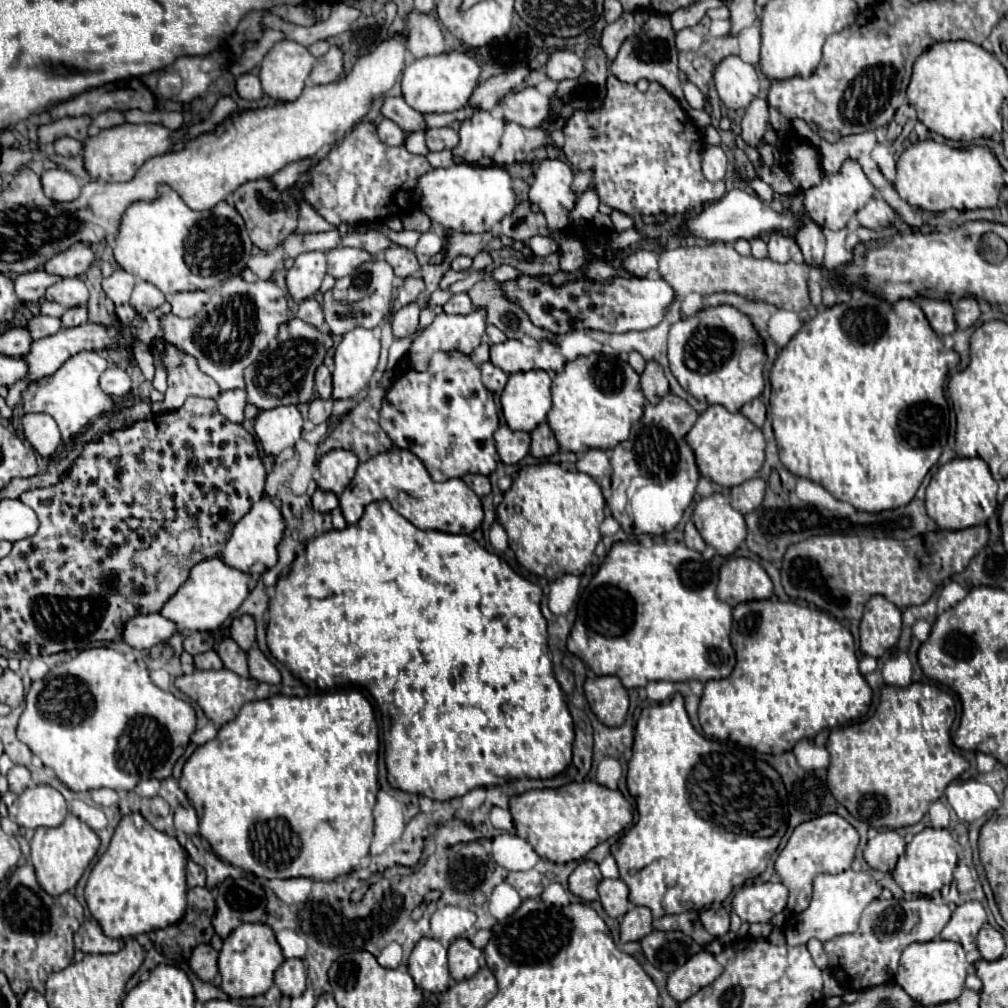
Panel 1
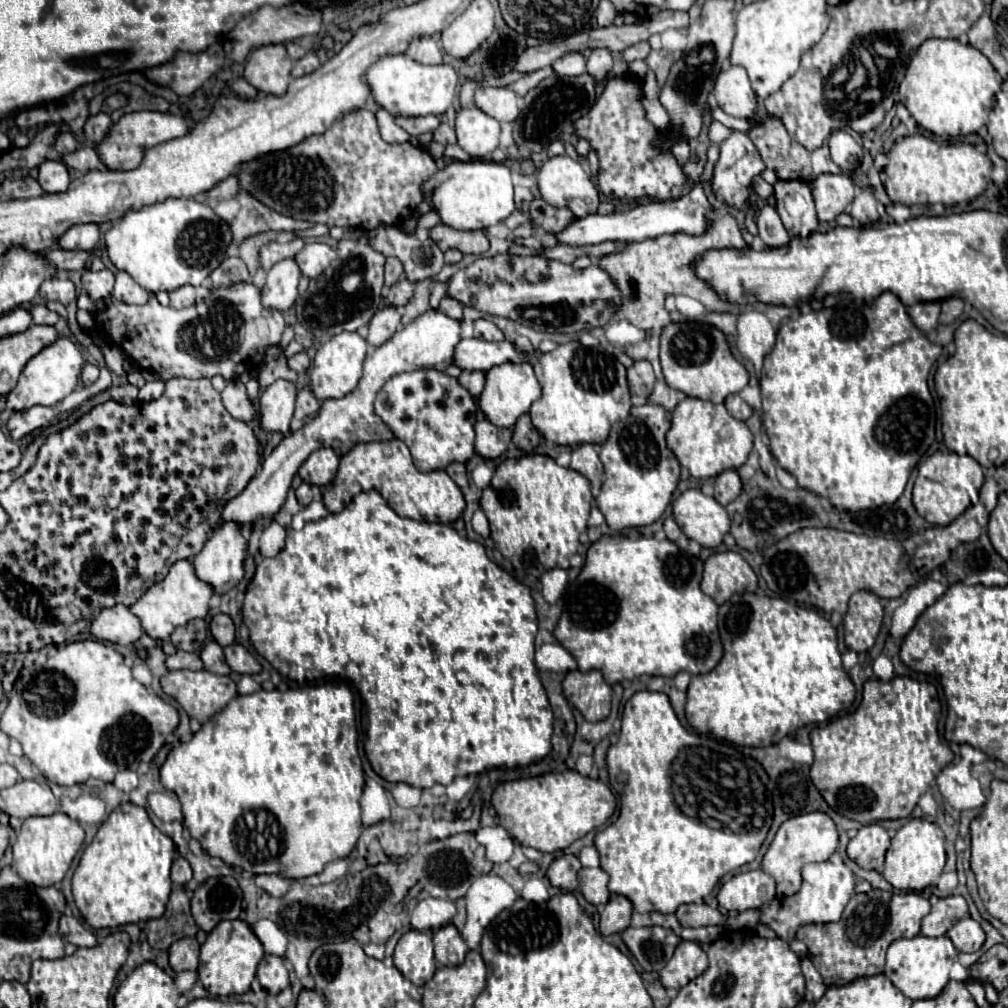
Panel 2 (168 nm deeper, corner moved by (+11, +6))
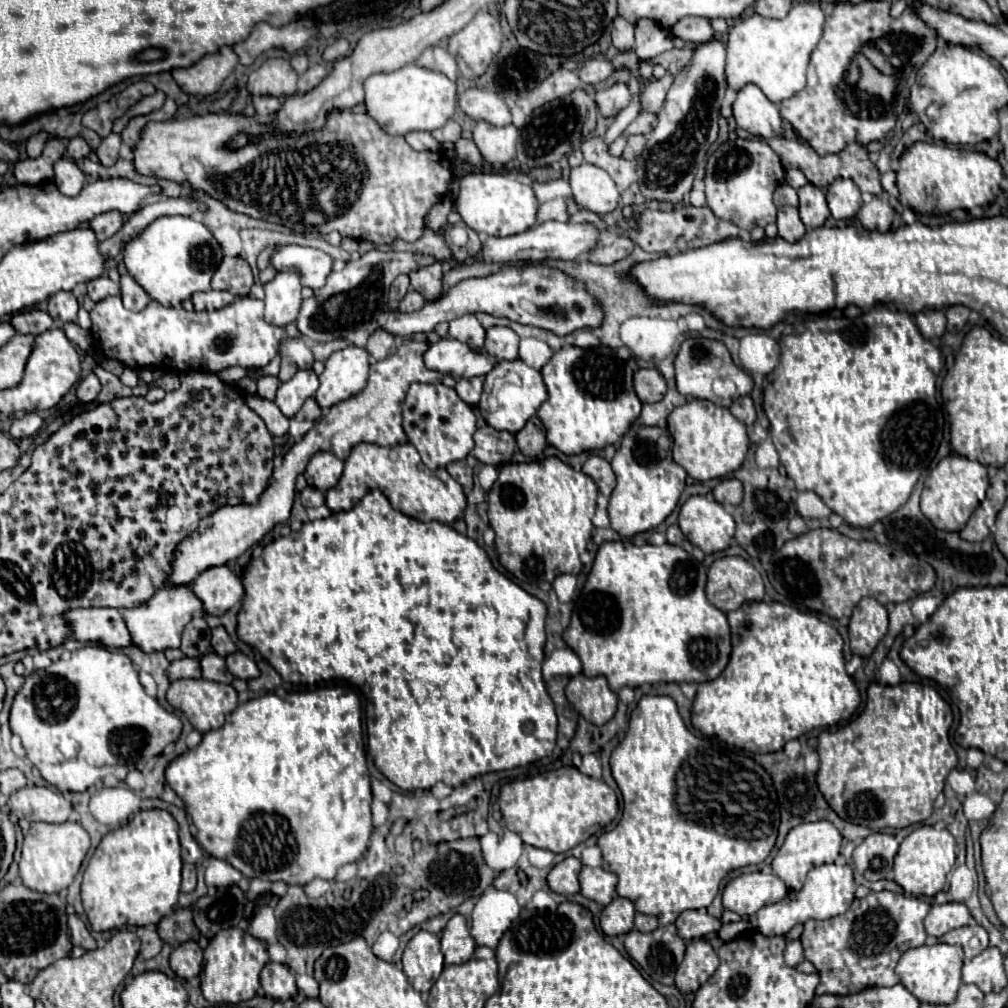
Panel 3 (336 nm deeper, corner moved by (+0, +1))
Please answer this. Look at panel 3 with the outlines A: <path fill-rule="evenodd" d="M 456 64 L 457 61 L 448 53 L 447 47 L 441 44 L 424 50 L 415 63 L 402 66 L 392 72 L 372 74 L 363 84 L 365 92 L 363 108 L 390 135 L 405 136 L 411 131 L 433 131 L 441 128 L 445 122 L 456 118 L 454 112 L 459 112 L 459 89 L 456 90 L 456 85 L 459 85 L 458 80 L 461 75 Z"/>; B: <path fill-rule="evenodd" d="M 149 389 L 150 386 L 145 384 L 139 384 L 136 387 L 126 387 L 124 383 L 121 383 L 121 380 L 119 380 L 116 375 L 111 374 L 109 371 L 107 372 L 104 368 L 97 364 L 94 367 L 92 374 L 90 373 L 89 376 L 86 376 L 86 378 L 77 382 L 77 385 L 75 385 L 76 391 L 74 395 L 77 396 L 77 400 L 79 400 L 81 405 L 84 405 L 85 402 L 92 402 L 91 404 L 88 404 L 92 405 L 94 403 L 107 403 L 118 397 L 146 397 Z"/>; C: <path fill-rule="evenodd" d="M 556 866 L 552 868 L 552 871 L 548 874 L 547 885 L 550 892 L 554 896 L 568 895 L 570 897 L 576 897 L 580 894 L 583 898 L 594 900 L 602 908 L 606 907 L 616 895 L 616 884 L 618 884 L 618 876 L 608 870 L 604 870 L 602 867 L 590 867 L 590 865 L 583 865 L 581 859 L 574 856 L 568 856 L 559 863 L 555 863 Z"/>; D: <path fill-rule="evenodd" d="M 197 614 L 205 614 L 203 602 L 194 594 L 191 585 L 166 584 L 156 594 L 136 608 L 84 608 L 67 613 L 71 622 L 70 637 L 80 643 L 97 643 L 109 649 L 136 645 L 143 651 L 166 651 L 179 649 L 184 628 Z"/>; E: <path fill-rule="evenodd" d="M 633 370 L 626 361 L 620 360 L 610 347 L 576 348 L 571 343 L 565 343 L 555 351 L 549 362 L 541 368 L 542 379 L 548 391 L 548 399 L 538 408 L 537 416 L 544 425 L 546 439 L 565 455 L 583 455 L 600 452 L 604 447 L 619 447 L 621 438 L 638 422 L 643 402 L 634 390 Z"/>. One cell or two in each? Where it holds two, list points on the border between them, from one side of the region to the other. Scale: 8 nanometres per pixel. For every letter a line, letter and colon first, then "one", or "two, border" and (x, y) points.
A: two, border (415, 63), (422, 67), (439, 71), (457, 81)
B: two, border (92, 373), (100, 383), (100, 391), (96, 397), (96, 402)
C: two, border (583, 865), (578, 874), (580, 893)
D: two, border (121, 609), (123, 621), (131, 635), (133, 644)
E: one

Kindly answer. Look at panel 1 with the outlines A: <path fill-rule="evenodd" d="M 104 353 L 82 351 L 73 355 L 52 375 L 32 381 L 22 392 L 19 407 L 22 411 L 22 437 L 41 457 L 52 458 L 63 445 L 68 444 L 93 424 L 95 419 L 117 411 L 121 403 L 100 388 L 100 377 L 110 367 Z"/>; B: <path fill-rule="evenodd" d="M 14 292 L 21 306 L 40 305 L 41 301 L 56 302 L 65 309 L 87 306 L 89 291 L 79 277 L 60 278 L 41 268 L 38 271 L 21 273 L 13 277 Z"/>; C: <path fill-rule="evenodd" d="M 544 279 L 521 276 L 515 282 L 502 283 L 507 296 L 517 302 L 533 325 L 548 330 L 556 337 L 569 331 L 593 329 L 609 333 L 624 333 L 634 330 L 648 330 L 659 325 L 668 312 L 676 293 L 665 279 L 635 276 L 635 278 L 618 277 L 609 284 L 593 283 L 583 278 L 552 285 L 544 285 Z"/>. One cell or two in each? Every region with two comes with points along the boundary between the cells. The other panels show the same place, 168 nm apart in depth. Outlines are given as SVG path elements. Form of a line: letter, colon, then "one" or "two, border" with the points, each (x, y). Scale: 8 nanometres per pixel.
A: two, border (22, 413), (46, 412), (49, 414), (57, 425), (64, 444)
B: two, border (61, 280), (54, 282), (44, 292), (44, 300)
C: one

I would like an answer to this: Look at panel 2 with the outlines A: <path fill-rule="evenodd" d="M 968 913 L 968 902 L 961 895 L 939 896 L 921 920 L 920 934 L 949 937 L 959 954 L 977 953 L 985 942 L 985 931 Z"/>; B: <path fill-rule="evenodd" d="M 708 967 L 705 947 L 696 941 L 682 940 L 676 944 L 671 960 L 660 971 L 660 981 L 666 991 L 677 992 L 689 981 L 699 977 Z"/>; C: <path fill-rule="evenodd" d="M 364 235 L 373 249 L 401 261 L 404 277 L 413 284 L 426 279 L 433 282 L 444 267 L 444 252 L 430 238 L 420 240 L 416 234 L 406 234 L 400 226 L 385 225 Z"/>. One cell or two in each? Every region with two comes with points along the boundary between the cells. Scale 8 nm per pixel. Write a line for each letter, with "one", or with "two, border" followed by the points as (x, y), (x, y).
A: two, border (967, 916), (961, 918), (946, 935)
B: one
C: one

